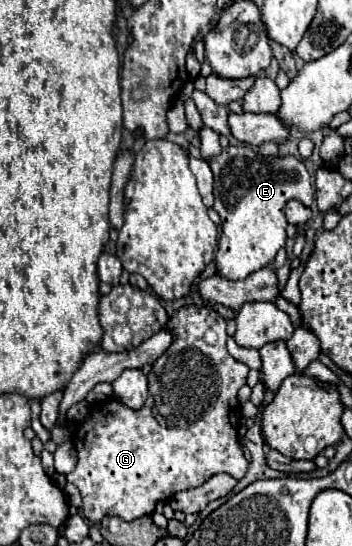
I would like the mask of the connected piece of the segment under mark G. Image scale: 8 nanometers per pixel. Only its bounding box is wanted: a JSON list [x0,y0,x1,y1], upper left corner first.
[67,305,249,525]

